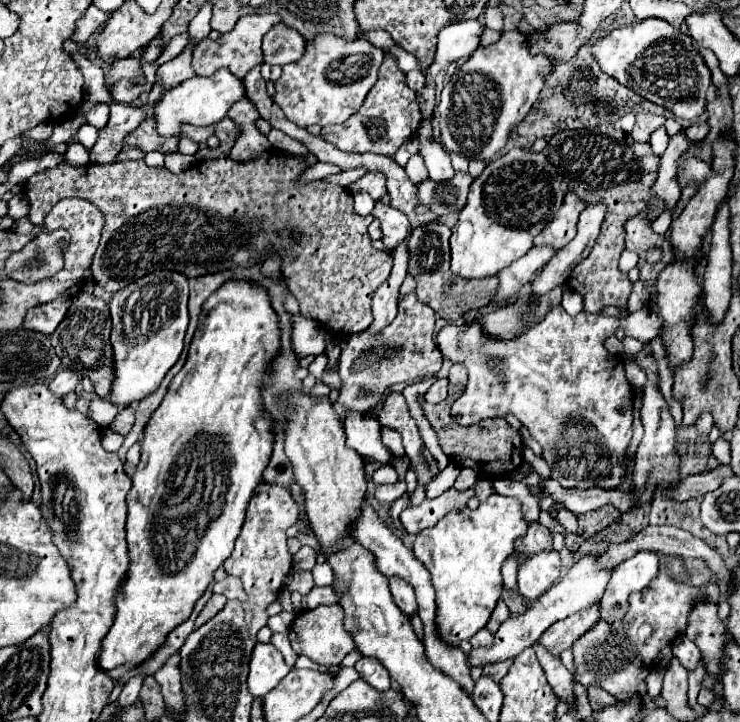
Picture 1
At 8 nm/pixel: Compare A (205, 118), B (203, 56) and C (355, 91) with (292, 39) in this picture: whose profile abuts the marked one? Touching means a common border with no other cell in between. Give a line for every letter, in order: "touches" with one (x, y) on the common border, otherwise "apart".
A: apart
B: touches (262, 40)
C: touches (299, 58)

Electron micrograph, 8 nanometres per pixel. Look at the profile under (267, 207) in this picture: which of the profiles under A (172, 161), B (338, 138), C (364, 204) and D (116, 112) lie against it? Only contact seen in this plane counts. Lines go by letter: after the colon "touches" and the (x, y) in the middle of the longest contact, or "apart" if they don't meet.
A: touches (177, 172)
B: apart
C: touches (355, 210)
D: touches (103, 163)

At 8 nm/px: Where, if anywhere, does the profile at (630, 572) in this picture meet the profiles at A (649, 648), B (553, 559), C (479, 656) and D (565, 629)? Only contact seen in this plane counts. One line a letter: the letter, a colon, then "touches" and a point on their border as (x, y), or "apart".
A: touches (628, 601)
B: apart
C: touches (606, 585)
D: touches (598, 611)

